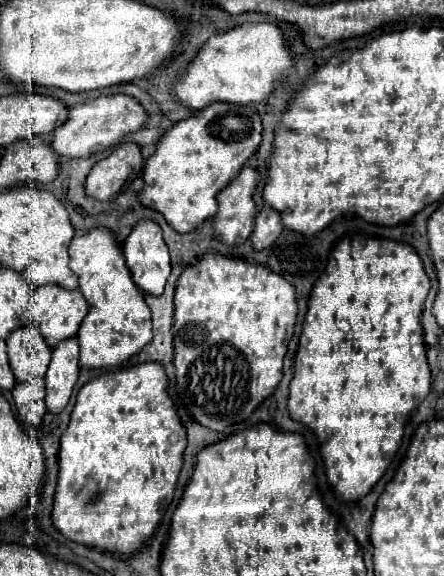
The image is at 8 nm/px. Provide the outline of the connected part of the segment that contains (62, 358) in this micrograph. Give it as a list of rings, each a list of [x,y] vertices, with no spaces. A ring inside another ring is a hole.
[[[77,337],[63,339],[55,345],[49,369],[45,373],[47,395],[45,403],[51,413],[61,413],[71,397],[79,375],[79,341]]]

